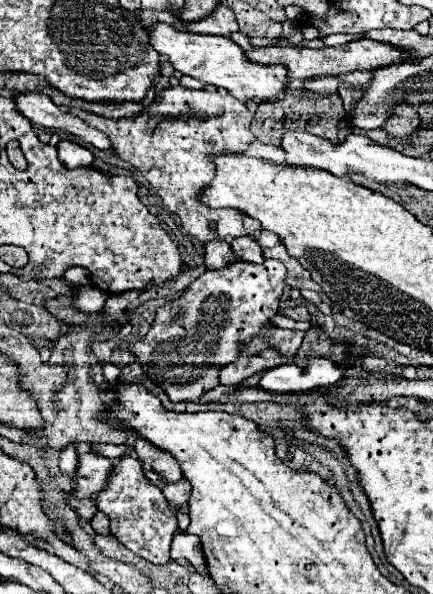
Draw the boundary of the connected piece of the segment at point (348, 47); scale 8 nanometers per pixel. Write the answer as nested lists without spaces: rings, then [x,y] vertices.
[[[369,38],[363,40],[355,40],[349,42],[345,46],[327,46],[327,48],[307,48],[307,46],[299,46],[299,48],[281,48],[281,46],[267,46],[267,48],[255,48],[251,52],[247,52],[247,58],[251,62],[257,64],[281,64],[287,68],[287,78],[315,78],[315,76],[339,76],[339,74],[349,74],[355,70],[375,70],[375,68],[383,68],[389,64],[399,64],[409,60],[409,54],[389,46],[389,44],[381,44]]]

